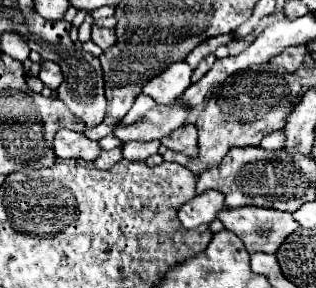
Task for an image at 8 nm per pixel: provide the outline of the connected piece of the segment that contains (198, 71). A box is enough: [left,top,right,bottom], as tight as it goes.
[191,54,215,82]

